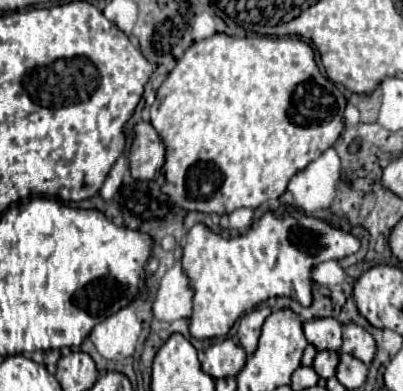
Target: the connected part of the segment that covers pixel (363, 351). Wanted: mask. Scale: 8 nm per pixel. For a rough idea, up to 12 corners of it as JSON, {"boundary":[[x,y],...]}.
{"boundary":[[344,325],[340,351],[370,365],[376,353],[374,337],[366,329]]}

